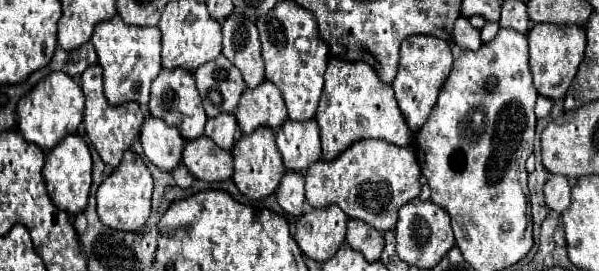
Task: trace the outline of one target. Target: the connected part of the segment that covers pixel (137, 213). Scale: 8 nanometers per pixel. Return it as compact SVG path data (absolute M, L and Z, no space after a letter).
M131 149L123 155L121 165L105 177L105 181L97 189L97 213L103 225L119 231L139 231L151 213L151 193L153 193L153 179L139 155Z

